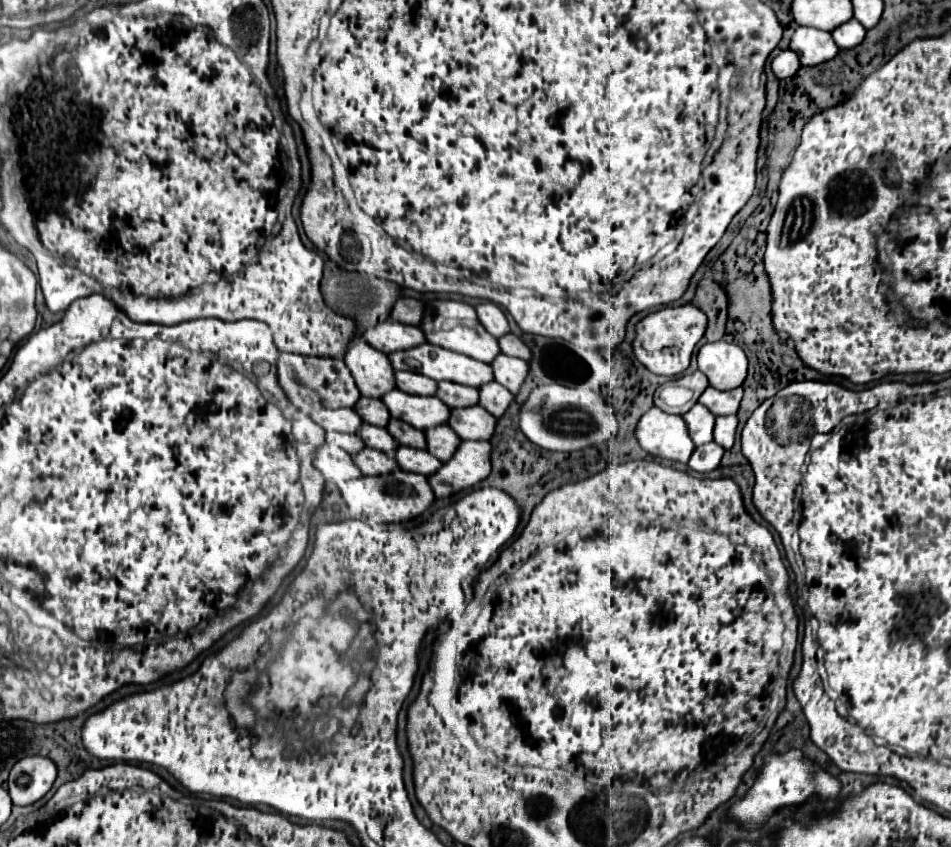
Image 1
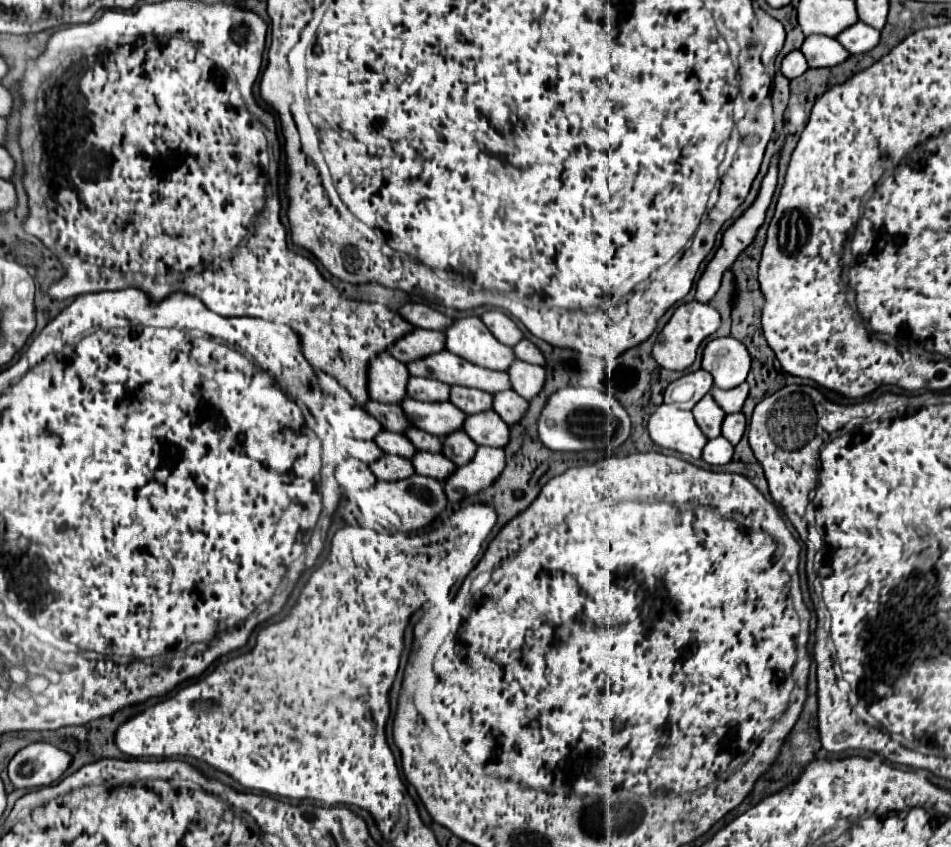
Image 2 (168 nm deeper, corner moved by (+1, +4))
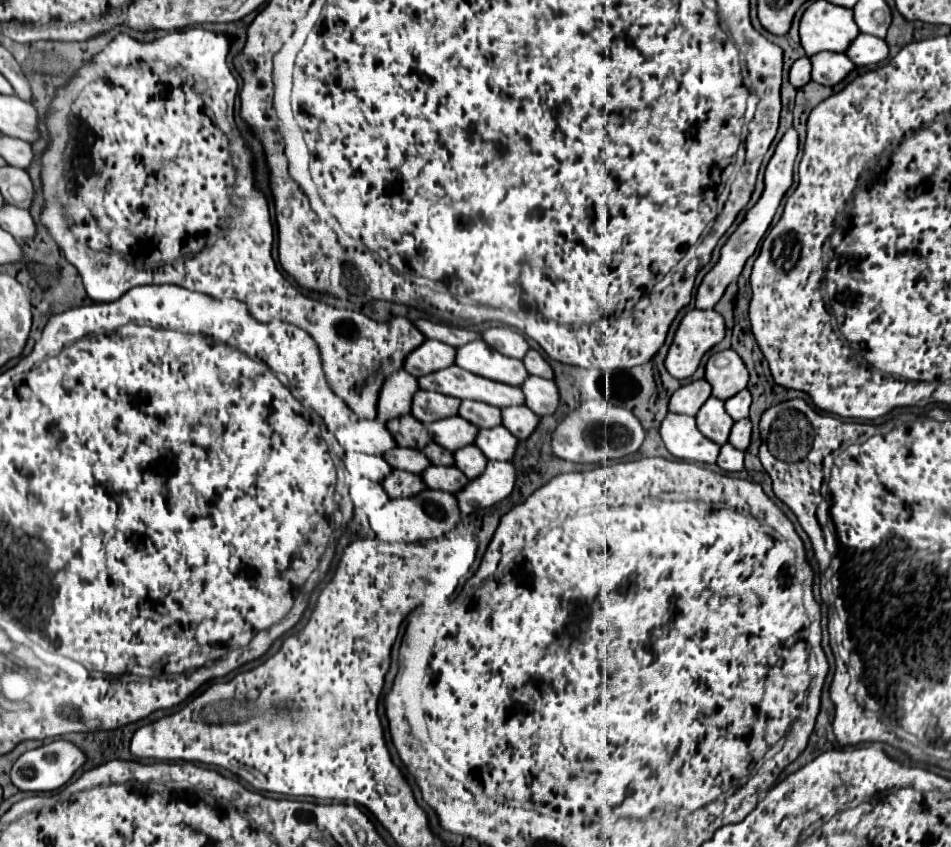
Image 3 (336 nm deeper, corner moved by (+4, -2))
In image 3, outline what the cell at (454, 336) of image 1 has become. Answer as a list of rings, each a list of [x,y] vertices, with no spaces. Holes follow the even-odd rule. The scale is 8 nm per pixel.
[[[474,340],[458,348],[456,364],[488,380],[504,382],[510,386],[520,386],[528,378],[528,370],[524,368],[522,360],[508,358],[500,352],[492,352],[492,348],[484,344],[484,340]]]

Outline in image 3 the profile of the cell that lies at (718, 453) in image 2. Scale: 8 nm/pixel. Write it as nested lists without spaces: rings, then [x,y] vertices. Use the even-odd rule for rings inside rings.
[[[724,444],[718,456],[718,466],[726,472],[740,472],[744,468],[744,452],[732,444]]]

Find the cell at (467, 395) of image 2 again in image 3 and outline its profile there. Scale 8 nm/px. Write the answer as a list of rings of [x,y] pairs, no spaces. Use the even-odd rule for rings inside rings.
[[[462,400],[460,416],[478,428],[494,428],[502,424],[500,408],[484,402],[474,402],[474,400]]]

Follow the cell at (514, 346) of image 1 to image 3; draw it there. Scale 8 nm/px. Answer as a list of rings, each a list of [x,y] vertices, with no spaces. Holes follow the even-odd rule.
[[[530,350],[526,356],[524,356],[524,366],[526,370],[532,374],[532,376],[540,376],[540,378],[554,378],[554,372],[550,368],[550,364],[540,356],[540,352],[536,350]]]

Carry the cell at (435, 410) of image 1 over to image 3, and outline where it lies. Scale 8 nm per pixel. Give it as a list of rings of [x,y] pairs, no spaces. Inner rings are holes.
[[[450,416],[432,424],[426,424],[430,436],[436,440],[436,444],[444,446],[450,452],[456,452],[468,444],[474,444],[478,428],[470,424],[468,420],[462,420],[460,416]]]

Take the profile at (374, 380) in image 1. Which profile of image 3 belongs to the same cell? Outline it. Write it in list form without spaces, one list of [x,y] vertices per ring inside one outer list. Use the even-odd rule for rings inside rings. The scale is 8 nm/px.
[[[398,370],[396,374],[388,376],[380,390],[378,400],[378,420],[388,422],[400,416],[410,414],[412,410],[412,396],[418,392],[418,380],[408,374],[406,370]]]

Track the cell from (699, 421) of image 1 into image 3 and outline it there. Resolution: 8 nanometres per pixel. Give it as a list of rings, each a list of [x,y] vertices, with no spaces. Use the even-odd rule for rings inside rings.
[[[710,396],[708,402],[696,414],[696,424],[704,436],[708,436],[710,440],[722,446],[728,442],[728,434],[730,434],[734,420],[728,416],[724,402]]]

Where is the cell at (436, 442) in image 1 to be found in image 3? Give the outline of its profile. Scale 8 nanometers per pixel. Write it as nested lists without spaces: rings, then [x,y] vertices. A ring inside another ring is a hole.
[[[474,444],[454,452],[454,458],[456,458],[456,468],[460,468],[470,480],[480,476],[480,472],[484,472],[484,464],[488,464],[484,454]]]

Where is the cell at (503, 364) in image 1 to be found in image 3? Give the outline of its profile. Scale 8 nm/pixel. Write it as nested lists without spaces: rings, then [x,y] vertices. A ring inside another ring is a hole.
[[[528,376],[522,384],[522,392],[526,396],[526,406],[538,416],[550,416],[558,410],[560,394],[558,386],[552,380]]]

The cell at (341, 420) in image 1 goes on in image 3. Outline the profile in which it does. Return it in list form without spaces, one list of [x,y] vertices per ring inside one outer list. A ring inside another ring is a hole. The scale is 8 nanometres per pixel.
[[[358,420],[346,428],[340,428],[336,432],[336,438],[344,446],[344,450],[374,454],[374,456],[382,456],[384,452],[396,446],[396,440],[388,432],[388,428],[378,420],[372,422]]]

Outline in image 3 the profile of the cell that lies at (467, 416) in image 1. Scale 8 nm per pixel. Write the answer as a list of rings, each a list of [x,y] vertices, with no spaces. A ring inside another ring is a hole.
[[[504,426],[480,430],[476,438],[476,446],[484,452],[488,460],[512,460],[512,452],[516,452],[518,438],[514,438]]]

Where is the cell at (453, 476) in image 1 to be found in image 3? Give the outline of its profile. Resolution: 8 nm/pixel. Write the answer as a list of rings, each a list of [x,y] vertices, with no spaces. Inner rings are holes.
[[[490,460],[484,474],[472,480],[456,494],[462,514],[472,514],[478,508],[490,508],[510,496],[516,482],[516,470],[510,462]]]

